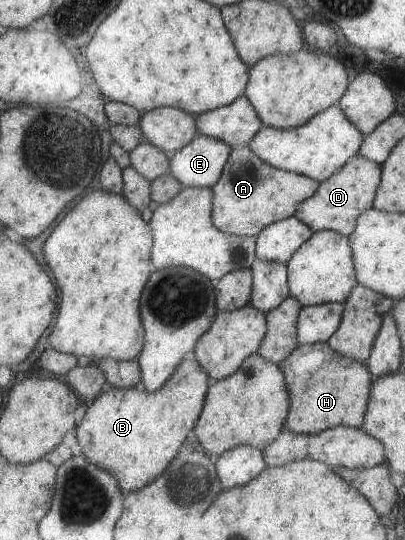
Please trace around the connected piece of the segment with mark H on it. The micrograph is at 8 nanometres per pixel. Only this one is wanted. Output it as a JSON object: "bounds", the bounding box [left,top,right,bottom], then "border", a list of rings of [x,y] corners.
{"bounds":[278,342,373,435],"border":[[[317,342],[311,345],[298,344],[298,347],[285,360],[278,363],[278,366],[285,374],[290,394],[290,411],[286,417],[285,428],[293,433],[313,435],[335,426],[362,427],[370,394],[370,383],[373,380],[364,363],[339,355],[327,345],[327,342]]]}

